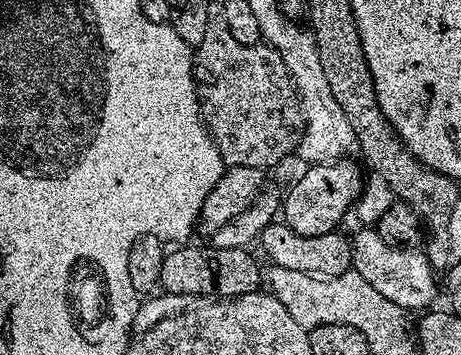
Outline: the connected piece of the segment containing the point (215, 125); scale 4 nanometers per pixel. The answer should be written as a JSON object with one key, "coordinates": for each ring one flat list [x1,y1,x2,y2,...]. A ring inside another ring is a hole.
{"coordinates":[[220,18,210,19,203,42,199,42,193,54,193,79,197,86,197,99,201,102,201,119,209,132,209,137,213,139,215,151,221,155,221,161,226,167,251,166,252,168,268,170,268,168,275,167,284,156,290,155,292,157,296,153,297,143,300,142,301,135,304,132,304,114,292,78,288,74,287,67,283,64,283,58,269,44,262,42,251,46,243,46,243,42,239,42,231,35,231,30,227,30,227,22,225,20]]}

